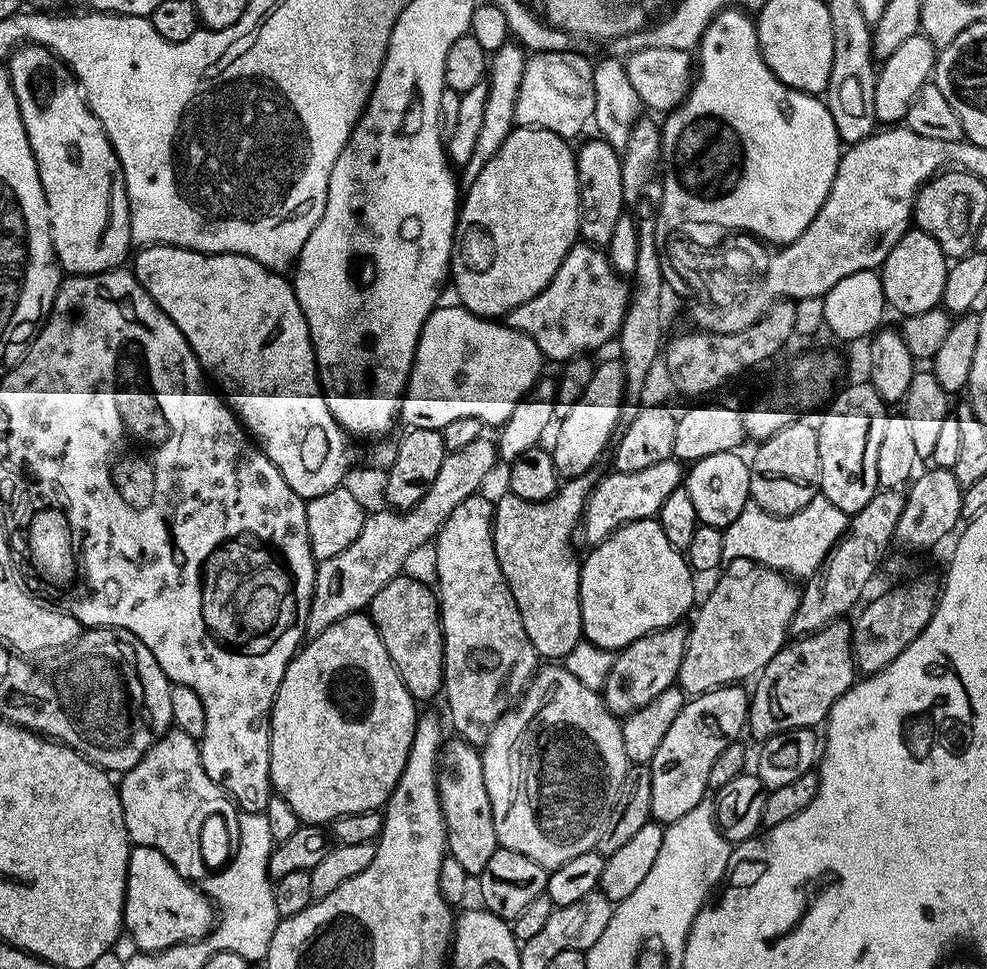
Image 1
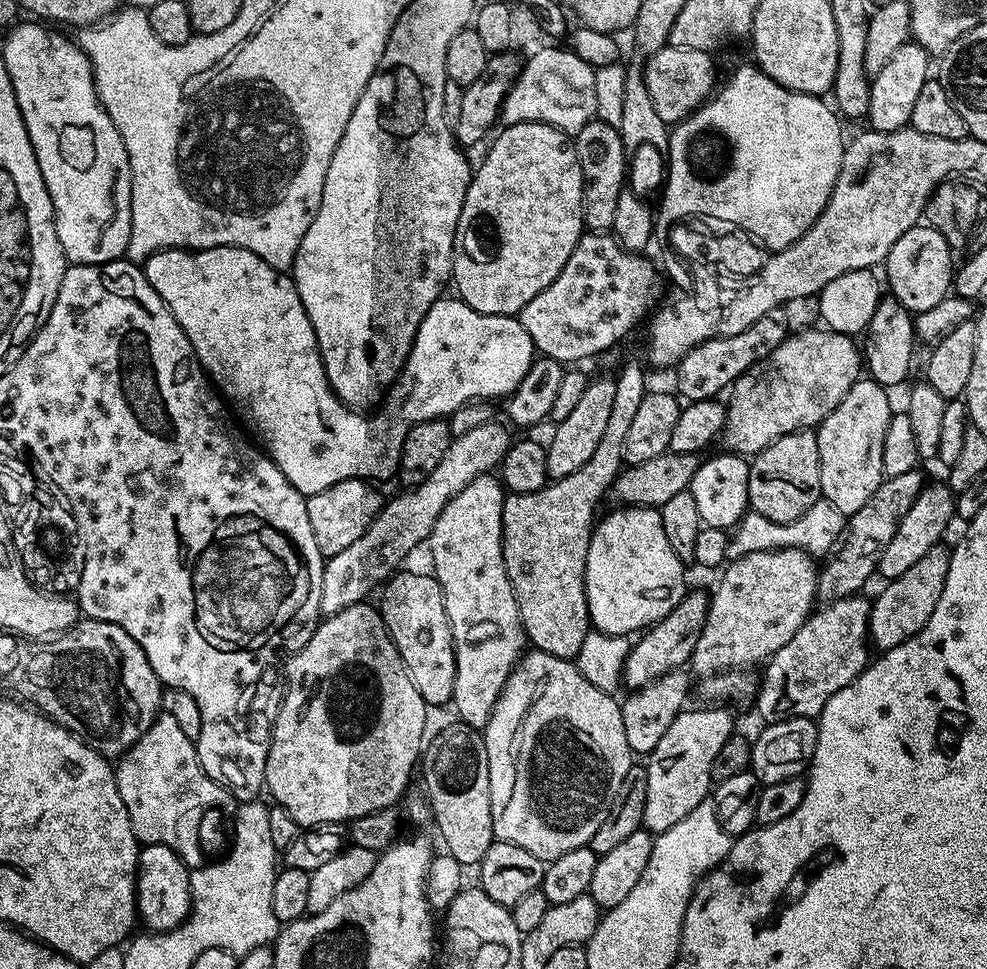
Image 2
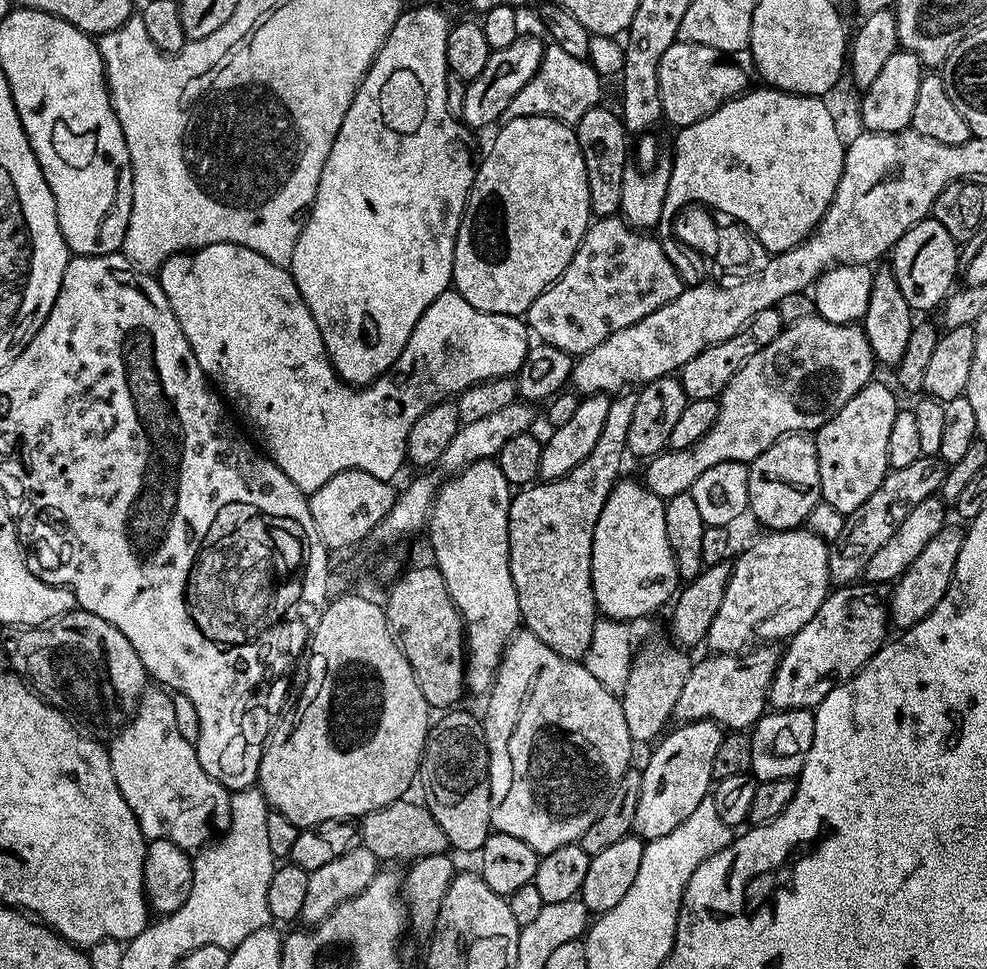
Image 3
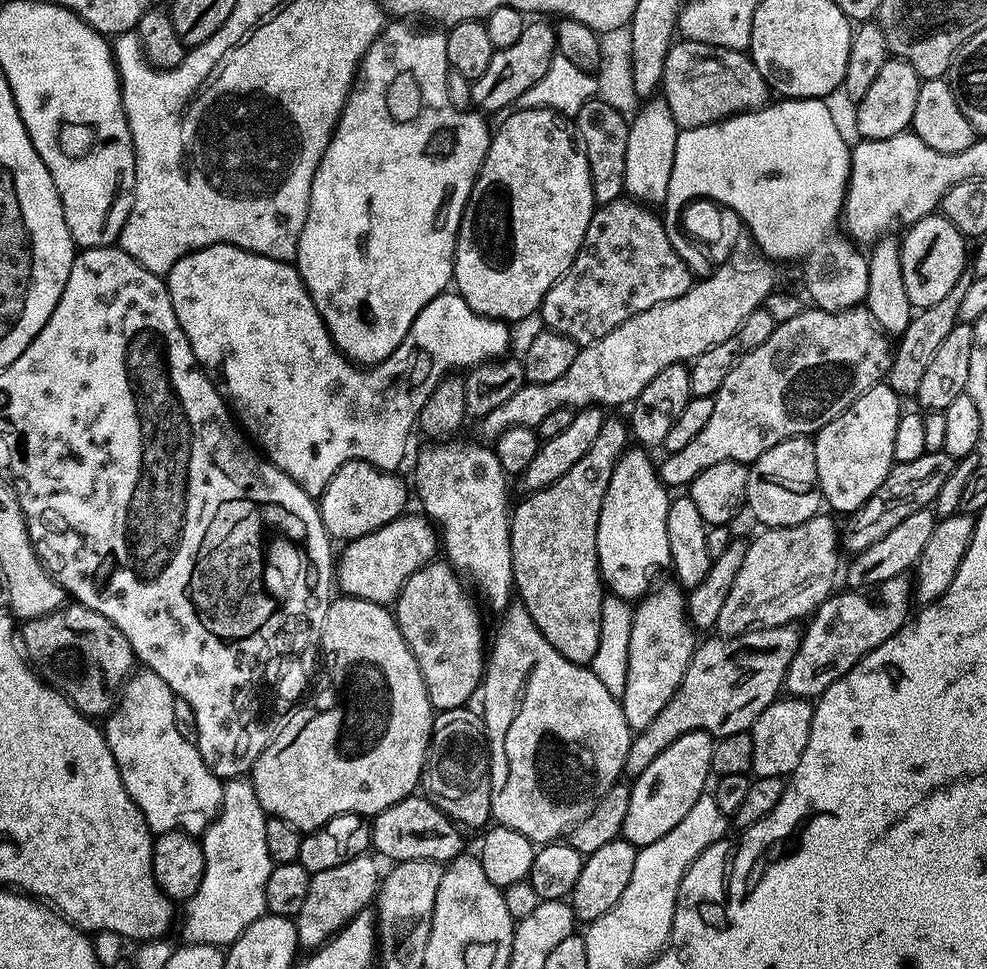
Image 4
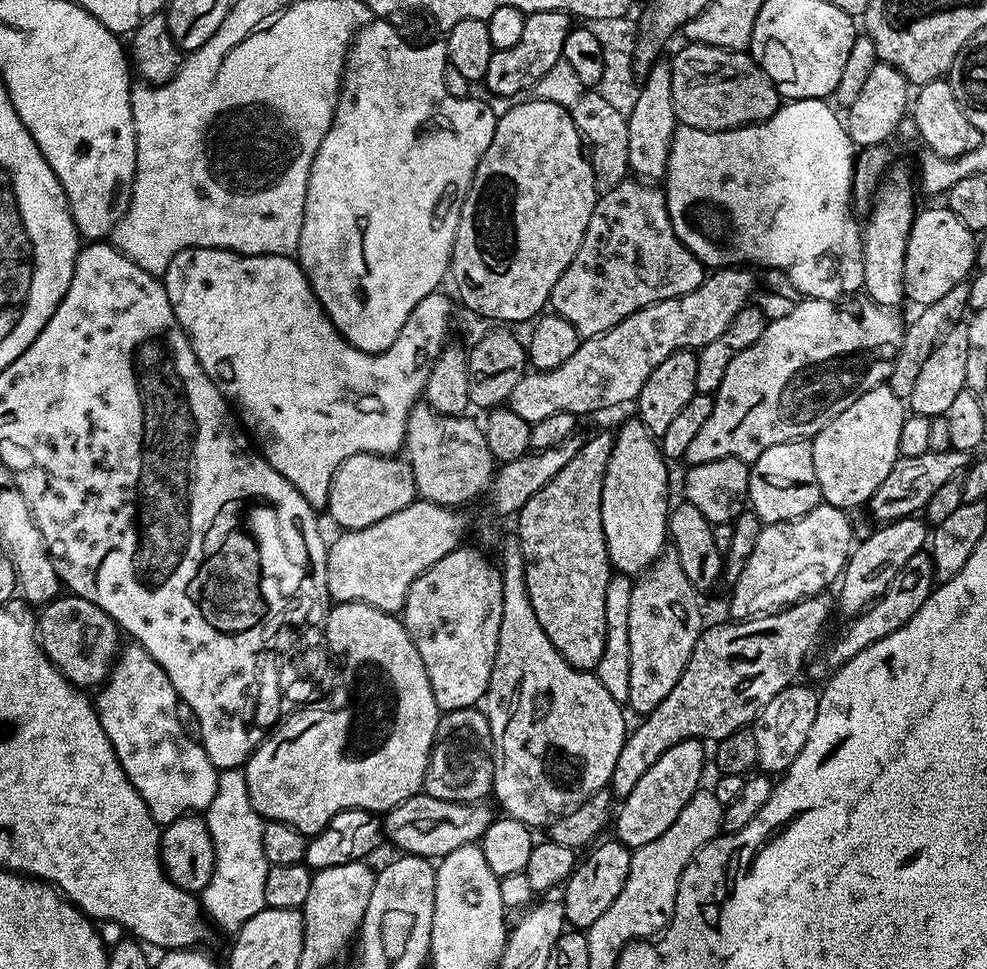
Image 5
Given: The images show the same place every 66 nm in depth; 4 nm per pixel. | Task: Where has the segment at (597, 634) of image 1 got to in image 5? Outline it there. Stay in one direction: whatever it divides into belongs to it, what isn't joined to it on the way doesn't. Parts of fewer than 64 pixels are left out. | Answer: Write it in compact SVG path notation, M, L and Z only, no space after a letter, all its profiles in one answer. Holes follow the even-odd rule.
M639 418L615 429L600 509L608 561L619 575L639 577L665 551L669 539L668 468L669 461L664 459L657 437Z

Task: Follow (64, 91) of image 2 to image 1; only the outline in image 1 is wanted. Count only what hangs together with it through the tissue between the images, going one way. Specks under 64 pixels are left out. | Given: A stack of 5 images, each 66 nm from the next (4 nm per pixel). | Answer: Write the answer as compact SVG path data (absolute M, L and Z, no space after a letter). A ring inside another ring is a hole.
M25 43L7 57L6 67L12 80L18 110L22 114L30 150L36 159L42 190L46 194L52 223L52 248L56 252L57 264L65 273L73 276L93 276L121 267L129 259L128 248L133 247L128 195L124 189L122 166L106 130L102 130L102 122L98 122L98 118L88 109L79 83L68 65L50 49L40 44Z

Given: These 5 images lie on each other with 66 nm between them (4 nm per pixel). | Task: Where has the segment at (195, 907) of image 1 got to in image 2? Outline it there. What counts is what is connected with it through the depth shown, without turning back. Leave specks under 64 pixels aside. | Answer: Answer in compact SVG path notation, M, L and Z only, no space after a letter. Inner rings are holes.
M145 844L140 849L136 867L136 910L145 929L169 932L188 917L192 910L192 891L188 881L190 869L170 850L170 846Z

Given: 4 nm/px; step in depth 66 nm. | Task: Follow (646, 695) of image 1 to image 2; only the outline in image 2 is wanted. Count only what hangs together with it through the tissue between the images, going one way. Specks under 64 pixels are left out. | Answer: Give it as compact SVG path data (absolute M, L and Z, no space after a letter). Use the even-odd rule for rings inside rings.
M685 591L682 602L666 614L658 623L653 624L639 637L640 640L628 649L628 657L624 663L623 687L628 690L645 688L650 682L662 678L668 672L683 669L694 654L694 646L698 646L698 638L702 638L702 630L706 630L709 593Z

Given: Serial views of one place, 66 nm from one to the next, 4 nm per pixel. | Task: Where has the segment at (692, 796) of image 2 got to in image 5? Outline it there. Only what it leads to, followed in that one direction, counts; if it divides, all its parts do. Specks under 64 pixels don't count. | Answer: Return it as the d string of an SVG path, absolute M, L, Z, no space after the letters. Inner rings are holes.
M683 740L678 746L670 746L642 778L638 778L638 786L630 790L630 794L619 801L614 812L615 839L625 844L630 850L646 846L646 842L654 842L665 830L674 826L674 818L682 814L682 806L690 802L690 798L702 786L700 780L704 776L704 748L700 740Z

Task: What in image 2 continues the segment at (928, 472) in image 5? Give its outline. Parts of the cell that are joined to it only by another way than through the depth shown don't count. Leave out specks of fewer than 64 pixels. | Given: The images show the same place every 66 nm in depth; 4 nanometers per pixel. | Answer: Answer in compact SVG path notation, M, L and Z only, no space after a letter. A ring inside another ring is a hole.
M917 470L887 477L878 490L874 490L870 502L866 502L866 506L862 506L862 510L853 516L847 517L844 535L834 542L834 546L823 557L822 567L816 577L816 595L821 601L831 602L857 595L861 591L860 587L874 576L881 552L890 546L890 538L894 538L900 519L906 510L910 510L910 506L914 506L914 498L918 498L924 488L926 477L922 472Z

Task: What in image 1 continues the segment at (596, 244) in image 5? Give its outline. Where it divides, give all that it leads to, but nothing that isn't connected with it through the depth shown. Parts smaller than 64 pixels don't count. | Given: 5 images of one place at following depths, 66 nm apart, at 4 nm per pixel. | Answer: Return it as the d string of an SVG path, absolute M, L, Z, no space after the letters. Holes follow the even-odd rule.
M577 242L571 250L562 258L562 266L550 278L550 282L530 302L522 302L513 312L509 312L506 323L509 328L516 328L522 334L526 334L536 343L541 357L559 362L575 360L577 356L592 354L595 348L608 344L617 339L620 327L626 318L626 310L630 299L630 284L621 273L613 268L607 255L598 250L597 245Z

